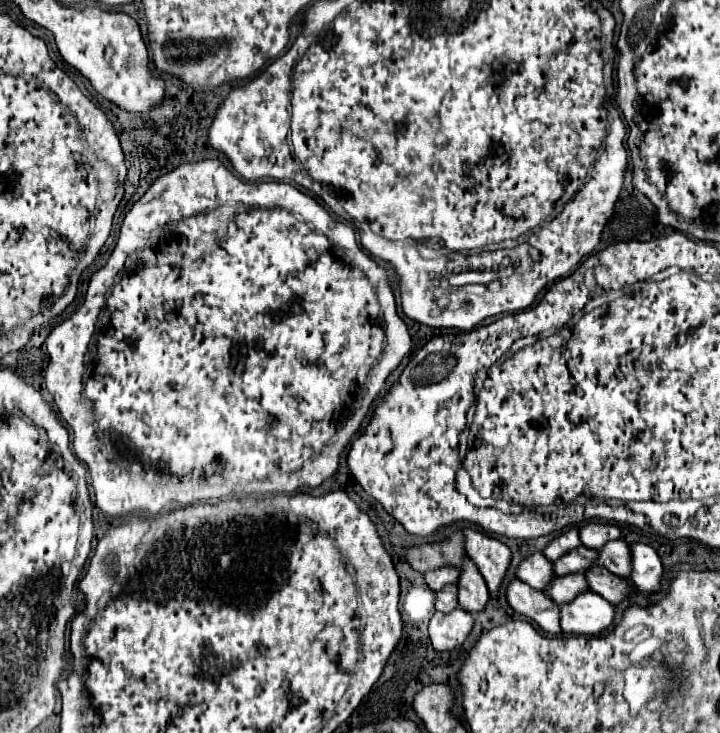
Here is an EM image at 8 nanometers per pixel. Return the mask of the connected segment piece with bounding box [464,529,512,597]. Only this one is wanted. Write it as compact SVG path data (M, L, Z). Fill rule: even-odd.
M466 529L464 535L466 535L468 557L472 557L472 561L480 569L480 573L488 585L490 597L498 597L500 585L502 585L508 565L512 561L510 549L502 541L488 537L484 533L478 533L474 529Z

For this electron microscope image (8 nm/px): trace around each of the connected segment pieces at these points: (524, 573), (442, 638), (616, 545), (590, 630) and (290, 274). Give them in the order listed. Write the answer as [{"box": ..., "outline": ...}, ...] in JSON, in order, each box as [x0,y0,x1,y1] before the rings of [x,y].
[{"box":[516,553,556,591],"outline":[[[534,553],[530,559],[526,559],[526,561],[520,563],[516,575],[524,583],[528,583],[530,587],[544,591],[550,585],[550,581],[556,577],[552,565],[554,563],[548,561],[542,553]]]},{"box":[428,609,474,651],"outline":[[[456,609],[454,613],[448,615],[436,611],[428,625],[434,651],[452,651],[462,647],[472,631],[472,625],[474,625],[472,615],[466,613],[464,609]]]},{"box":[598,539,632,577],"outline":[[[622,539],[610,541],[598,553],[600,553],[598,565],[606,567],[610,573],[614,573],[618,577],[632,575],[632,553],[630,553],[630,545],[626,541],[622,541]]]},{"box":[560,591,616,635],"outline":[[[594,591],[580,593],[572,603],[562,605],[560,625],[564,633],[598,635],[614,621],[616,607]]]},{"box":[46,159,412,517],"outline":[[[208,159],[208,161],[198,161],[198,163],[186,163],[176,167],[174,171],[158,177],[152,187],[144,193],[144,197],[140,201],[136,201],[132,205],[132,209],[126,213],[124,221],[122,221],[122,229],[120,229],[120,237],[116,243],[116,249],[112,251],[108,263],[98,269],[88,285],[86,291],[86,299],[82,303],[82,307],[64,323],[60,323],[58,327],[54,327],[50,331],[50,335],[46,337],[46,351],[50,357],[48,369],[46,369],[46,387],[48,393],[54,397],[54,403],[58,407],[60,417],[72,427],[74,431],[74,454],[87,469],[87,484],[90,496],[89,483],[94,489],[96,495],[96,505],[112,515],[112,517],[122,517],[134,511],[146,511],[148,515],[156,515],[156,513],[166,513],[171,509],[178,509],[185,505],[192,505],[198,501],[210,501],[210,499],[228,499],[228,498],[244,498],[246,495],[262,498],[270,497],[270,495],[294,494],[300,487],[318,487],[320,483],[324,483],[326,479],[330,479],[336,471],[338,471],[338,461],[340,461],[340,453],[346,449],[346,445],[350,443],[352,435],[360,429],[360,423],[364,421],[370,405],[374,403],[374,399],[380,395],[386,377],[398,367],[398,363],[402,361],[404,355],[408,355],[412,347],[412,339],[408,333],[406,323],[400,319],[398,311],[396,311],[396,303],[394,303],[394,295],[392,289],[388,285],[386,279],[386,271],[382,267],[378,267],[356,241],[355,232],[350,223],[340,223],[336,221],[322,205],[318,205],[310,195],[298,191],[296,187],[288,185],[288,183],[278,183],[278,181],[268,181],[268,183],[248,183],[238,179],[222,161],[218,159]]]}]

